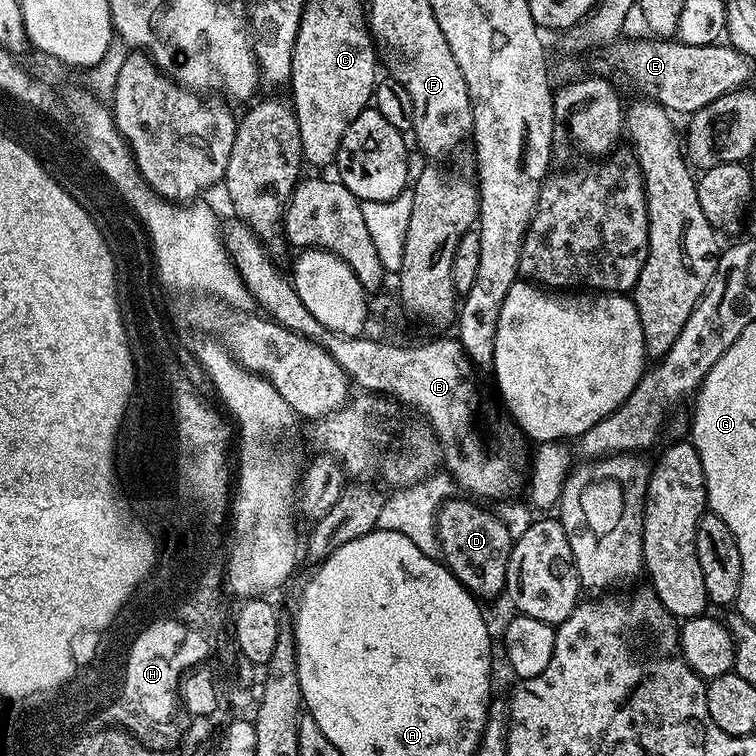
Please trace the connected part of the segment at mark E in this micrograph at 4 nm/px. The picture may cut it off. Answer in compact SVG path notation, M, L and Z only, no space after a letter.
M621 39L615 46L607 49L608 64L620 76L625 76L634 87L637 88L641 97L647 98L661 107L667 109L672 114L685 112L691 114L715 99L722 98L723 95L730 94L731 91L743 89L748 79L752 76L753 61L742 53L724 42L714 44L703 44L702 46L690 46L681 44L677 39L657 39L648 40Z

